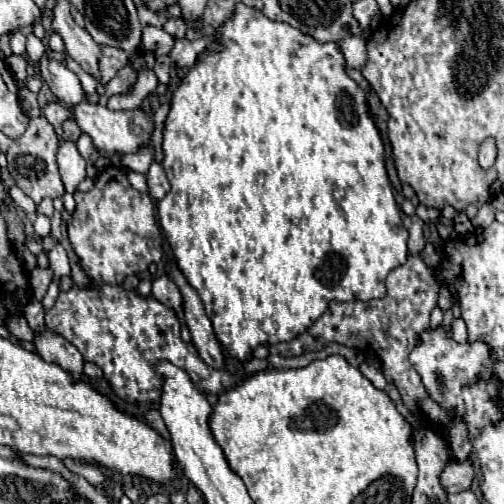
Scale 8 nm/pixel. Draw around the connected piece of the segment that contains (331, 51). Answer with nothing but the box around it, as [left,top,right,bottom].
[159,4,409,362]

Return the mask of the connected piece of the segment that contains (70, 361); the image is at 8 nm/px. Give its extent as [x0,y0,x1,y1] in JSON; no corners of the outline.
[35,330,83,382]

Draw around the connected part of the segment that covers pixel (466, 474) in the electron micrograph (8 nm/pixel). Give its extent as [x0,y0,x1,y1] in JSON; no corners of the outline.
[441,460,477,494]

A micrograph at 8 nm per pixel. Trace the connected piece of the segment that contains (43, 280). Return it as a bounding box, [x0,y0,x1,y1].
[29,266,53,292]

